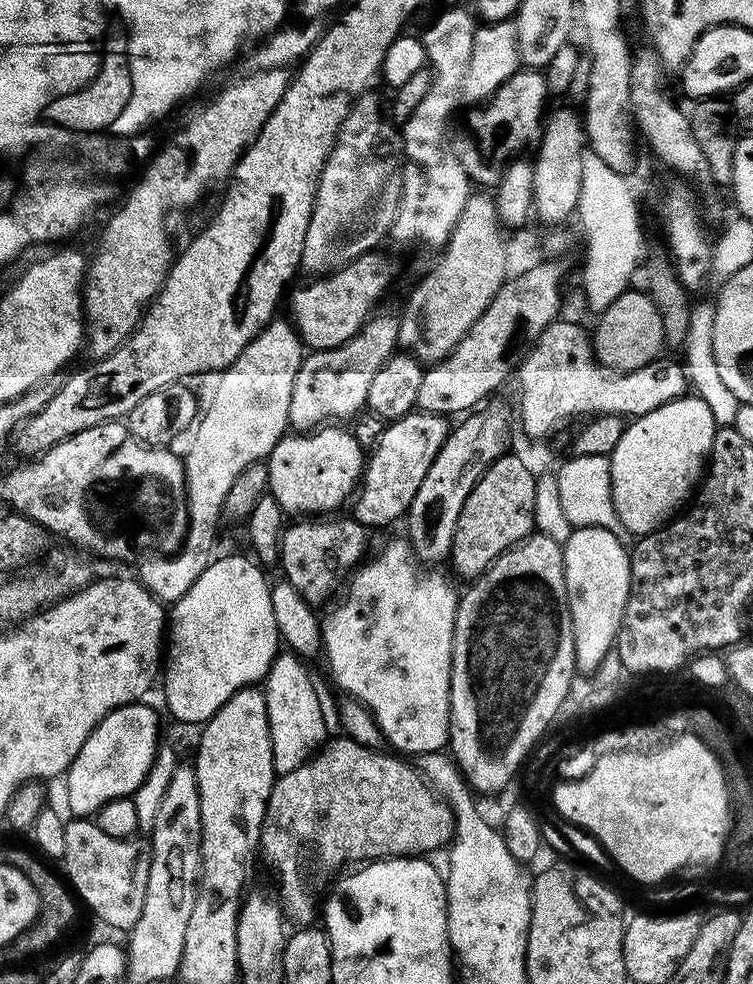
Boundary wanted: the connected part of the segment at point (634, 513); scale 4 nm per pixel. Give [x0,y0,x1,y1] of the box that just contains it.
[610,394,714,534]

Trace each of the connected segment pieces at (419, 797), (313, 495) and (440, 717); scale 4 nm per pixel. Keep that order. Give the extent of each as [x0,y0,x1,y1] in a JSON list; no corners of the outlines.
[[260,736,454,926],[266,426,366,518],[321,539,457,754]]

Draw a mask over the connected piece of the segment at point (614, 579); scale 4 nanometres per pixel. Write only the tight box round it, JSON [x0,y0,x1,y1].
[564,527,632,674]

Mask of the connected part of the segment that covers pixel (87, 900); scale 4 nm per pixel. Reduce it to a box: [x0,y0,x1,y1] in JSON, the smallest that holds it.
[63,818,152,930]

